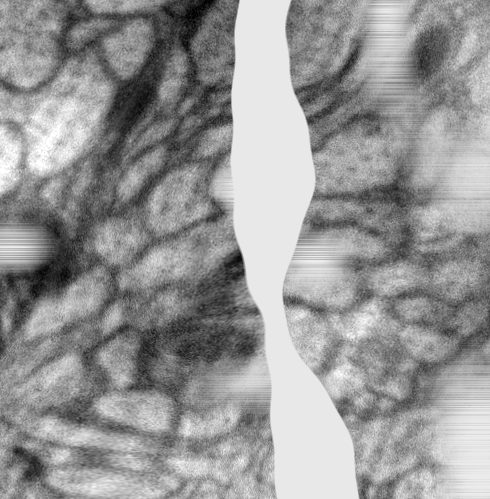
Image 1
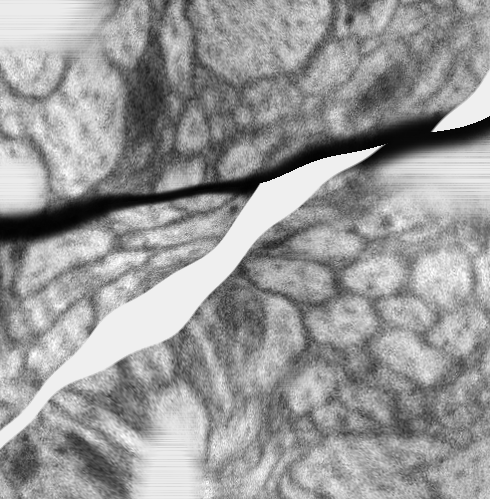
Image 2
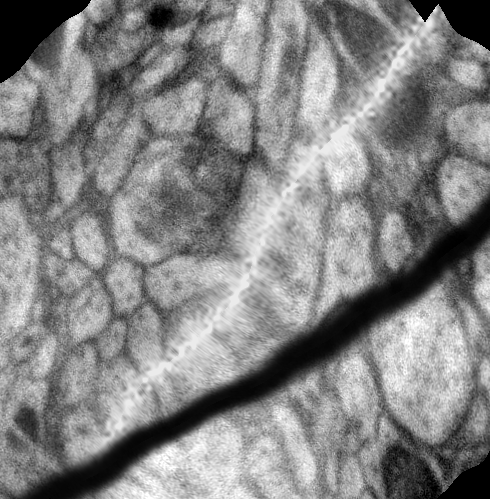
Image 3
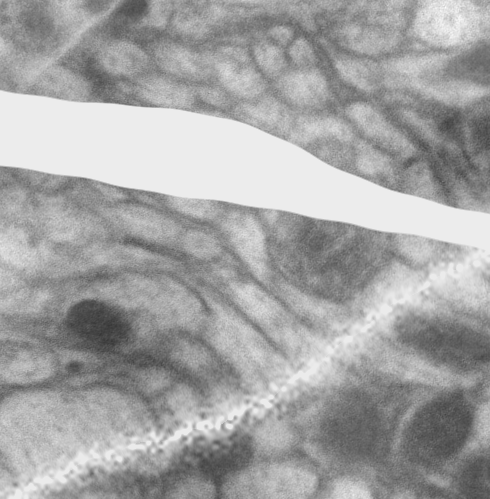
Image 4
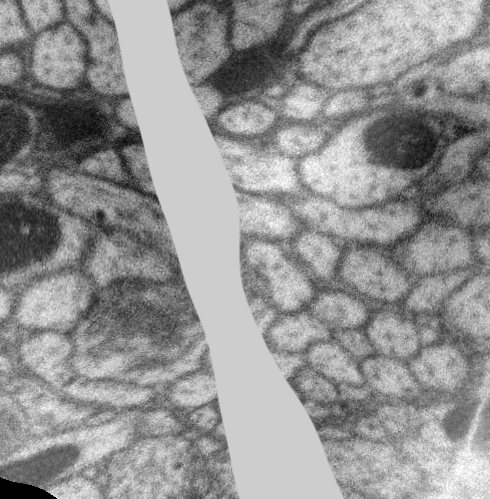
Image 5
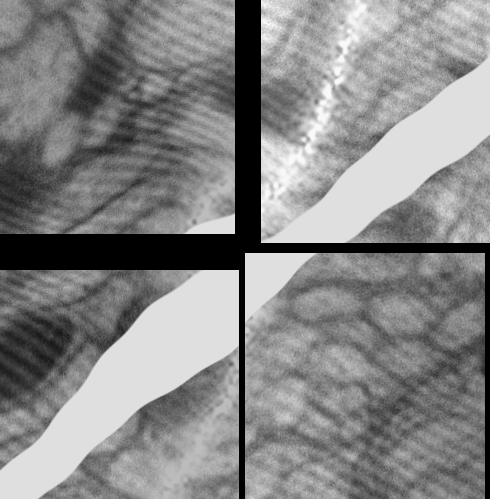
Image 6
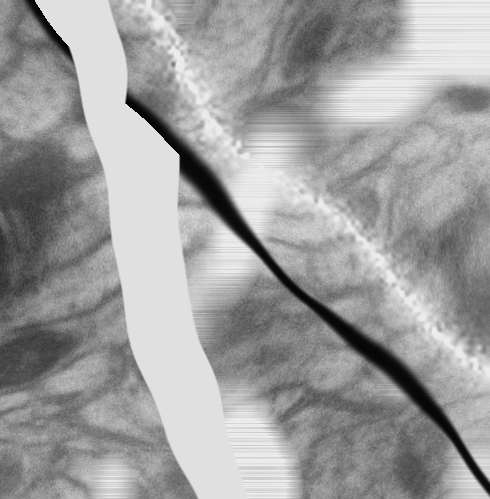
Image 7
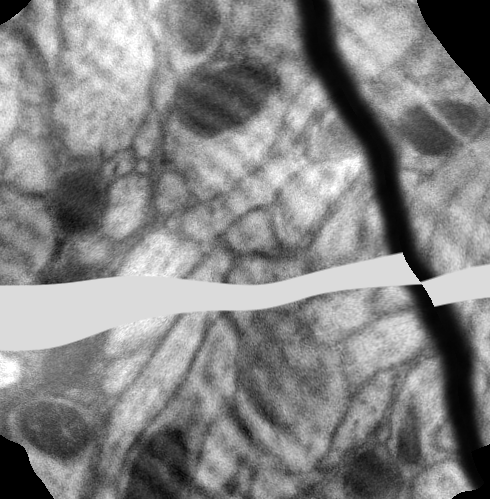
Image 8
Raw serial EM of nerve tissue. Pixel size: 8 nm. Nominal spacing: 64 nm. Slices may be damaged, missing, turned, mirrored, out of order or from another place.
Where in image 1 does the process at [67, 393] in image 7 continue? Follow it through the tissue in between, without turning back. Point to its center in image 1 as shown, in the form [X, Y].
[117, 363]

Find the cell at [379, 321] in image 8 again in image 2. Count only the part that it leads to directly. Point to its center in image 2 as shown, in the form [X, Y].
[305, 392]

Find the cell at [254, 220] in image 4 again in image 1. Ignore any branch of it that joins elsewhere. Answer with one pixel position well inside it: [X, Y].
[330, 287]

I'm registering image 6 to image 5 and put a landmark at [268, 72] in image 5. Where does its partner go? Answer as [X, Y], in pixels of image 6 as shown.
[119, 72]

